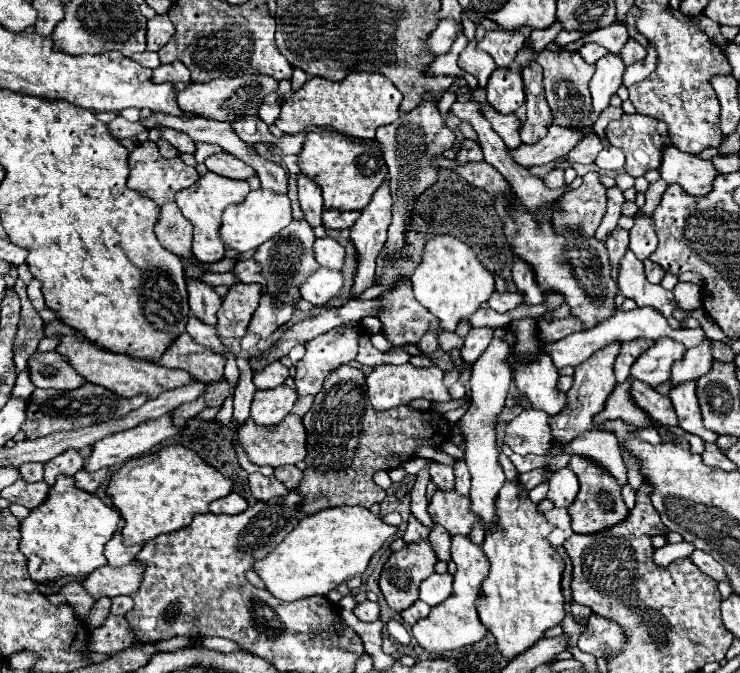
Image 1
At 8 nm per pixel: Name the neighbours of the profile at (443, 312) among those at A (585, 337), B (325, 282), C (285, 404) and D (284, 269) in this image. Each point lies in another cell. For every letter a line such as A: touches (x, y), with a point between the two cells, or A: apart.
A: apart
B: apart
C: apart
D: apart

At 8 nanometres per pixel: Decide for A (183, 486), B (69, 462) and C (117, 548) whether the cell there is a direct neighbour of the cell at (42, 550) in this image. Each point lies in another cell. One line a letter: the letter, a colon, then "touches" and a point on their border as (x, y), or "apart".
A: touches (116, 509)
B: touches (58, 476)
C: touches (106, 543)

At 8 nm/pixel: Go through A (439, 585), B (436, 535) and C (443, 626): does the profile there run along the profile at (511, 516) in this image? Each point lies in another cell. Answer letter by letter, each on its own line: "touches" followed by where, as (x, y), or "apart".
A: apart
B: apart
C: touches (480, 590)

